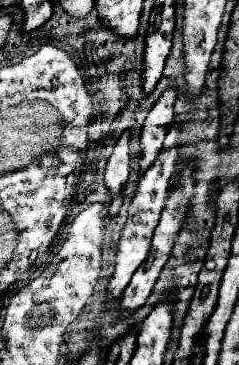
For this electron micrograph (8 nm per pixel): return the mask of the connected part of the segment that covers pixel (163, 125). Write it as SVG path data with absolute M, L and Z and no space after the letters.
M175 88L165 90L145 118L143 132L141 132L141 150L139 150L141 154L139 156L139 176L155 162L157 154L163 148L165 134L169 132L169 126L173 124L175 96L177 96Z

